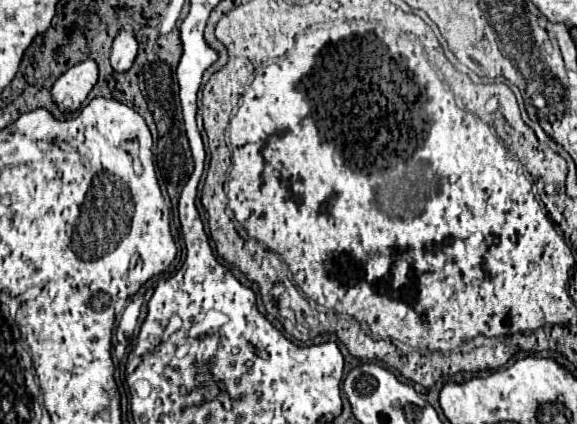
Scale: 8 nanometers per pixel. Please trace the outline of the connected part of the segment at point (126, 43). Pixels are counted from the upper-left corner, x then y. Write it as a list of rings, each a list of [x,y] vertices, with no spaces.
[[[121,28],[119,34],[113,40],[113,52],[111,52],[111,66],[117,72],[125,72],[131,68],[135,56],[137,56],[137,38],[133,32]]]

